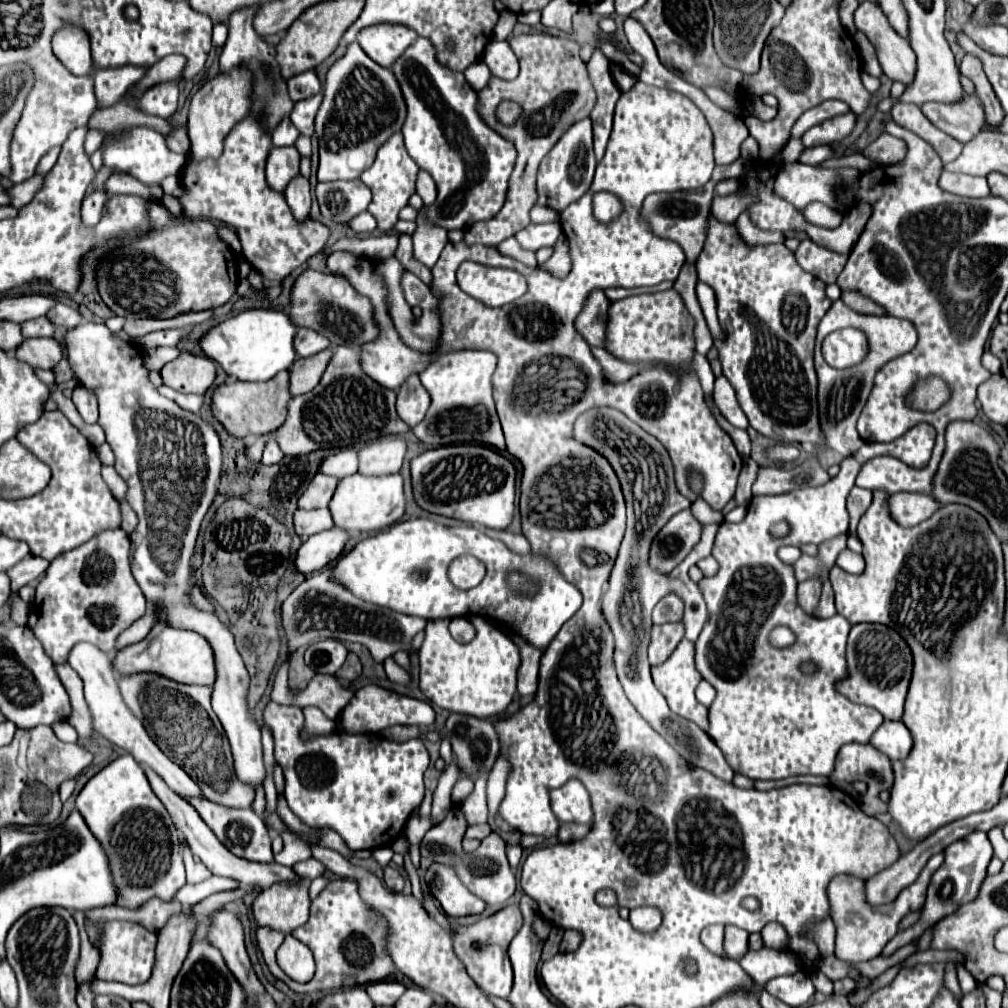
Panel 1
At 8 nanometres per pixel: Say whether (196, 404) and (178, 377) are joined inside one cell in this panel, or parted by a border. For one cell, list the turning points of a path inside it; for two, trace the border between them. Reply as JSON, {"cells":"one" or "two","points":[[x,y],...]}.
{"cells":"two","points":[[164,385],[169,386],[170,388],[174,388],[174,390],[182,391],[183,393],[194,393],[204,395]]}

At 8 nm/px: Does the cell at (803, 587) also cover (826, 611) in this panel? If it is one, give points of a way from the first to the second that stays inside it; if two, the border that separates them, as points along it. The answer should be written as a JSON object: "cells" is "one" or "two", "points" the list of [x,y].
{"cells":"two","points":[[813,615],[813,611],[817,608],[822,593],[824,580]]}

